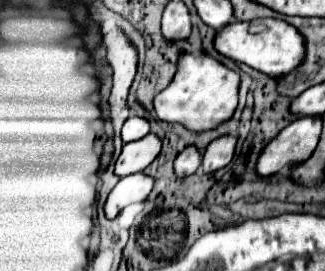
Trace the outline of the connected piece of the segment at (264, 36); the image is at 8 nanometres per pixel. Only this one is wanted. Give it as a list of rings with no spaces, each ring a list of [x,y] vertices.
[[[265,18],[265,20],[253,20],[253,22],[233,22],[227,28],[217,32],[215,48],[223,56],[235,62],[243,62],[271,78],[287,76],[291,70],[295,70],[305,60],[305,38],[291,24],[287,24],[285,20],[277,20],[277,18]]]

